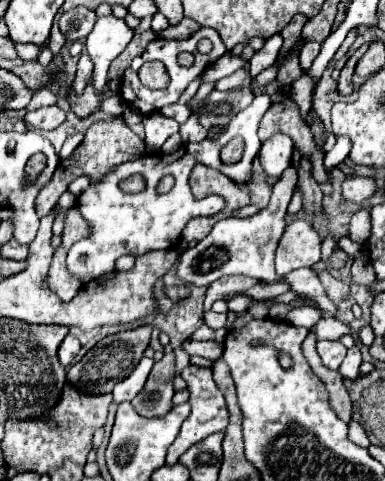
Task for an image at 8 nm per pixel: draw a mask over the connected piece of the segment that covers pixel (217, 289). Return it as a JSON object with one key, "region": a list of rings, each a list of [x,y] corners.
{"region":[[[226,276],[226,278],[218,278],[214,284],[208,286],[208,292],[206,292],[206,300],[204,300],[204,310],[210,310],[210,306],[224,298],[224,296],[232,296],[236,292],[242,292],[242,290],[248,290],[256,284],[254,278],[248,278],[248,276]]]}

